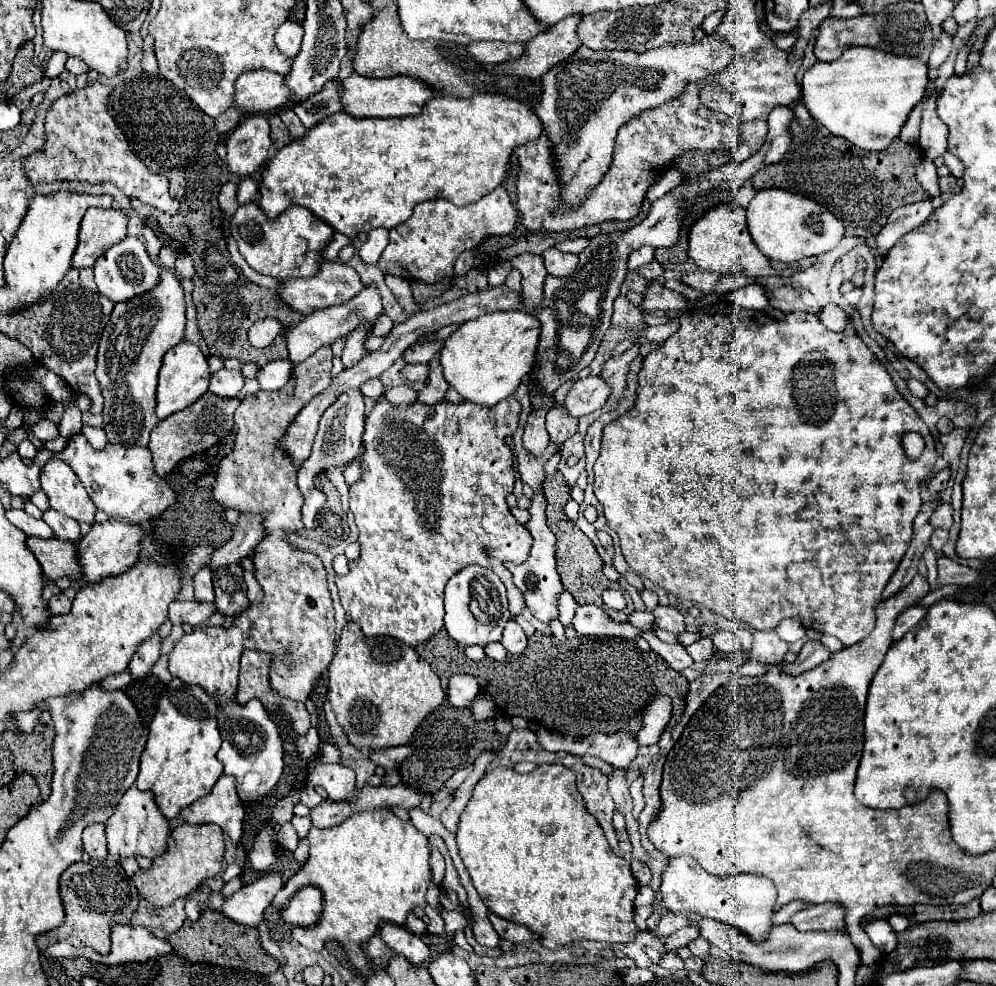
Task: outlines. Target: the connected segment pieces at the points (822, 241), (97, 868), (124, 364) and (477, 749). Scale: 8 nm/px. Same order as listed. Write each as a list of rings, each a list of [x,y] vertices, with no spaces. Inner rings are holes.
[[[779,188],[759,190],[755,194],[747,206],[747,224],[757,248],[769,260],[779,260],[785,264],[795,264],[801,258],[829,252],[839,244],[845,232],[843,224],[815,200]]]
[[[89,860],[83,862],[83,880],[75,880],[75,864],[71,864],[59,878],[59,894],[65,908],[65,920],[59,928],[37,936],[39,950],[55,942],[67,942],[75,948],[89,946],[97,954],[107,954],[111,948],[109,934],[115,924],[129,924],[133,912],[137,910],[137,888],[131,884],[131,878],[123,872],[123,868],[113,860]]]
[[[159,266],[159,280],[151,292],[143,292],[125,302],[117,302],[111,318],[99,340],[97,370],[95,376],[101,384],[101,394],[105,398],[103,420],[109,442],[113,444],[141,444],[147,446],[151,430],[157,426],[155,418],[155,388],[157,372],[161,368],[163,354],[179,344],[185,334],[185,300],[183,288],[175,274]],[[113,364],[123,374],[121,380],[115,380]]]
[[[437,708],[417,728],[411,740],[415,754],[403,762],[403,776],[407,776],[407,784],[415,786],[419,792],[437,792],[443,782],[453,776],[453,770],[475,762],[475,758],[485,750],[503,748],[505,742],[505,736],[497,734],[493,720],[479,722],[469,708]]]

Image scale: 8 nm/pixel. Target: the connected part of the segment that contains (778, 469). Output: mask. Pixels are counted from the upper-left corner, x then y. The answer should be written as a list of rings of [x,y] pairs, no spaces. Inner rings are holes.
[[[719,300],[705,308],[685,310],[679,316],[679,330],[643,358],[637,380],[639,388],[633,408],[603,428],[601,454],[593,466],[595,496],[603,506],[609,528],[613,528],[621,540],[621,550],[631,570],[671,592],[679,600],[680,608],[688,609],[692,603],[697,605],[702,620],[707,618],[703,620],[707,623],[712,623],[717,617],[715,614],[719,614],[755,630],[771,630],[785,618],[797,618],[803,628],[831,634],[839,638],[843,646],[861,642],[873,630],[873,608],[881,602],[885,584],[909,548],[913,518],[921,508],[921,482],[931,474],[937,450],[927,424],[897,392],[877,356],[861,342],[853,320],[849,318],[847,328],[835,334],[809,312],[789,312],[783,320],[775,320],[767,312],[745,310],[733,306],[729,300]],[[909,430],[921,432],[927,444],[917,462],[907,460],[901,446],[901,438]]]

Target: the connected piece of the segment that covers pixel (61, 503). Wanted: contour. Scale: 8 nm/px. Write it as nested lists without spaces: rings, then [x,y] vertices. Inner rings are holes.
[[[51,458],[41,468],[41,490],[47,494],[51,508],[85,524],[93,524],[95,518],[95,504],[89,500],[83,484],[79,484],[79,478],[71,470],[69,464],[65,464],[59,458]]]

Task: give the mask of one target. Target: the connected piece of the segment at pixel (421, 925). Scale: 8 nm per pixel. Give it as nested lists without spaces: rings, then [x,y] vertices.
[[[411,912],[411,914],[409,914],[409,918],[407,918],[405,926],[407,926],[413,934],[417,934],[417,936],[421,936],[421,934],[427,930],[427,924],[425,924],[425,922],[415,914],[415,912]]]

